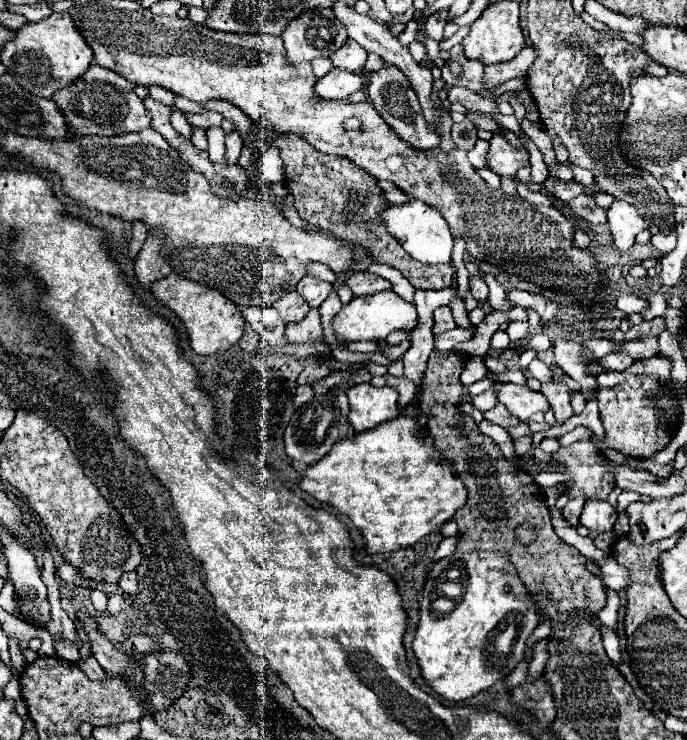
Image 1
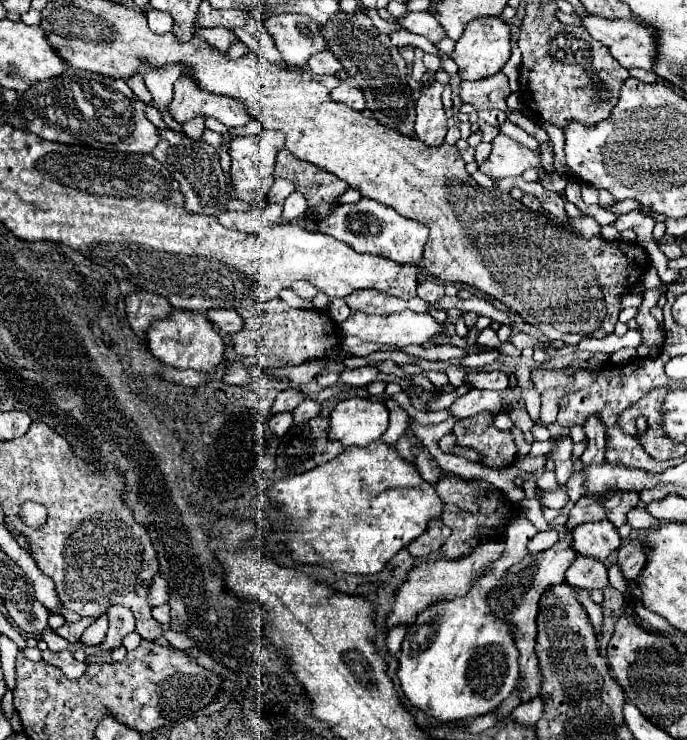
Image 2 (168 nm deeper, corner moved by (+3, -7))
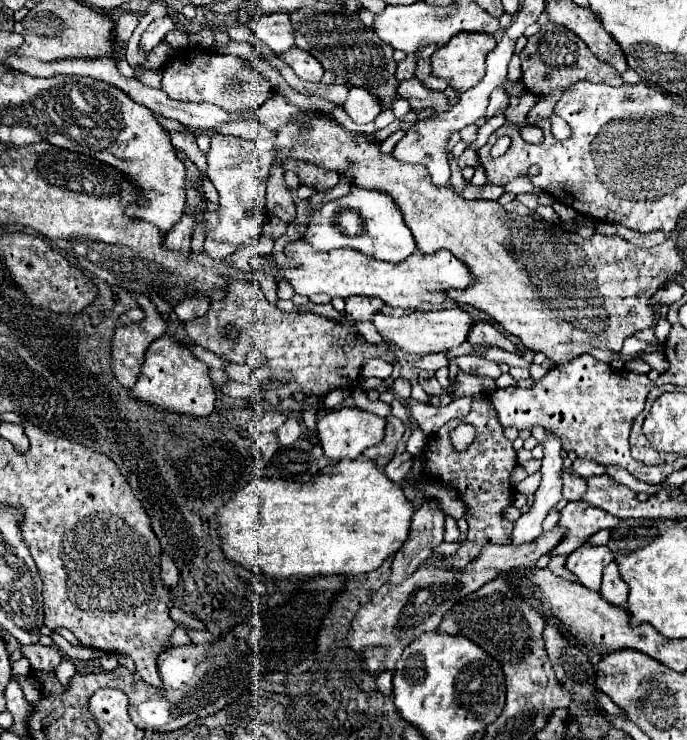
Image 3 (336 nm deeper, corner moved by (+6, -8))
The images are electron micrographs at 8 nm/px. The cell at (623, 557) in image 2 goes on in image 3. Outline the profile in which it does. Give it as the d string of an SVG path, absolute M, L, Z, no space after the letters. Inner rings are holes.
M610 562L604 568L604 578L602 578L602 586L600 586L600 596L604 596L604 600L608 600L608 604L612 606L624 606L626 598L628 598L628 584L620 578L618 566L616 562Z

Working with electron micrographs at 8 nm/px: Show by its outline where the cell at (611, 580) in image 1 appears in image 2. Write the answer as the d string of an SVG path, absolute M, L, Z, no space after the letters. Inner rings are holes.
M577 557L571 567L565 573L567 583L587 589L587 591L595 591L595 589L605 589L609 587L609 579L607 579L607 567L599 561L587 559L587 557Z

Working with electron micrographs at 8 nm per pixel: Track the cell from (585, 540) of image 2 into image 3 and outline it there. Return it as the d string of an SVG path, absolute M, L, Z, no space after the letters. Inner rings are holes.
M584 544L572 552L566 560L566 568L576 576L576 582L584 584L590 590L598 590L602 582L602 570L614 556L606 546Z

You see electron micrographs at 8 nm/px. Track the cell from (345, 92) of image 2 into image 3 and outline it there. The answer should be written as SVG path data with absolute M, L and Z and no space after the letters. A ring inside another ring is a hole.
M352 88L348 94L348 100L344 104L346 114L356 122L356 124L368 124L372 122L384 108L382 108L382 100L378 100L378 96L370 94L364 88Z

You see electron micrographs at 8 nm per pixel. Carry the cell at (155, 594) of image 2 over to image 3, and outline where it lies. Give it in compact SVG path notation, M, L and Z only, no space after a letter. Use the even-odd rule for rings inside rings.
M162 554L162 562L160 562L160 568L162 568L162 580L170 586L170 588L176 588L178 582L180 582L180 570L176 568L174 560L168 558L166 554Z

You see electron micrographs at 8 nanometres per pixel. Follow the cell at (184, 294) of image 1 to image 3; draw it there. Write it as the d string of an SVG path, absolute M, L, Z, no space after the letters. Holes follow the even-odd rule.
M162 336L150 344L138 382L130 388L130 396L146 404L158 406L164 412L176 412L196 418L210 416L216 400L208 366L194 358L194 354L188 348L184 348L170 336Z

